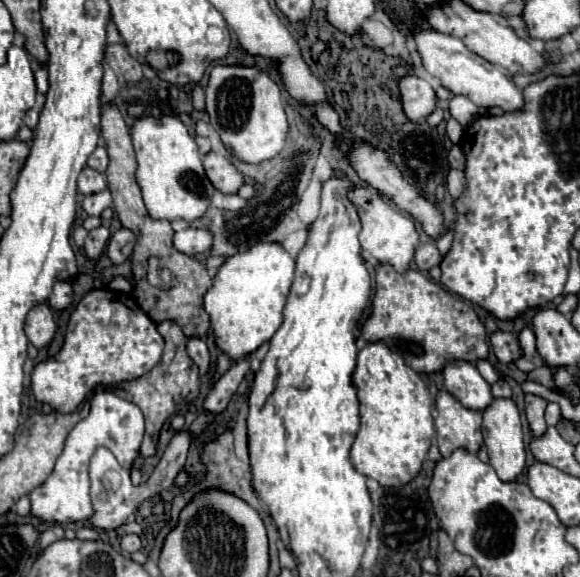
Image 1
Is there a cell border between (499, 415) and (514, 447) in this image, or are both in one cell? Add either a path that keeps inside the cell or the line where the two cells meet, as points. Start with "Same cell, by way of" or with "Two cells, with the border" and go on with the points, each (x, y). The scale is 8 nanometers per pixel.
Same cell, by way of (510, 443)

